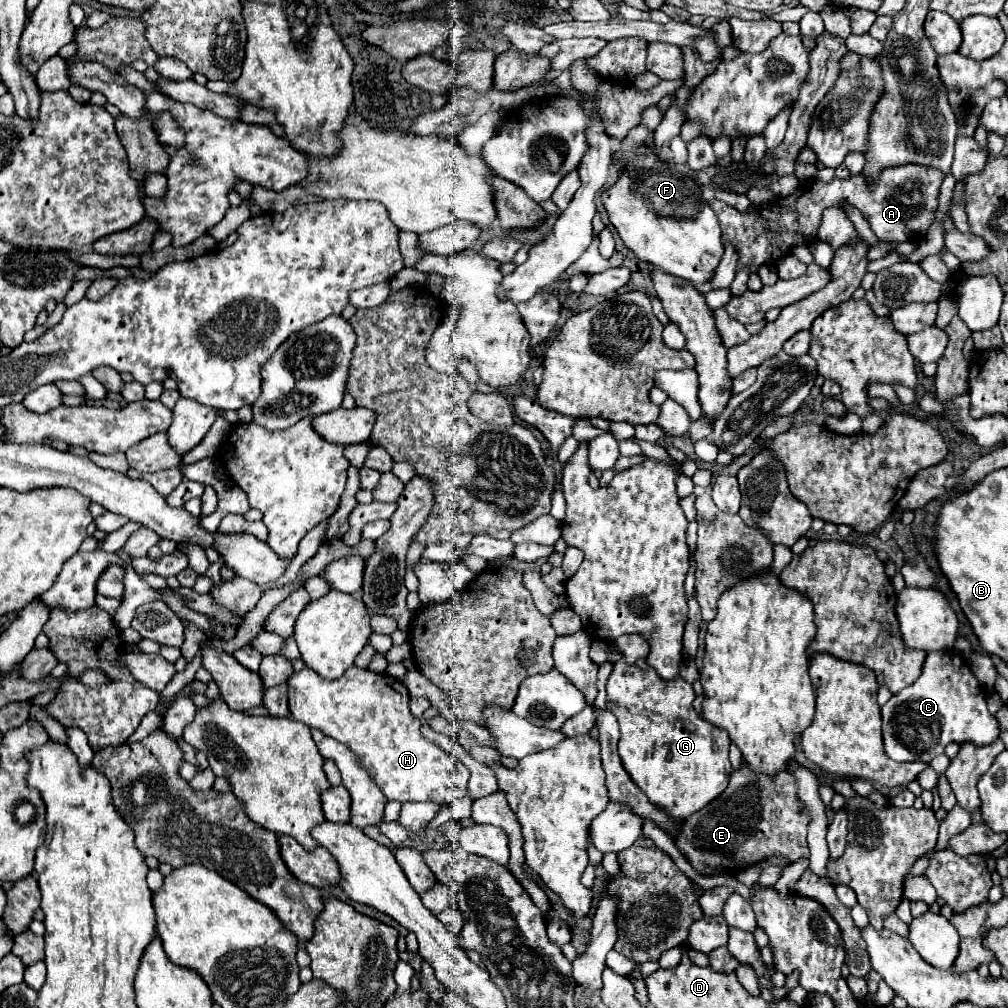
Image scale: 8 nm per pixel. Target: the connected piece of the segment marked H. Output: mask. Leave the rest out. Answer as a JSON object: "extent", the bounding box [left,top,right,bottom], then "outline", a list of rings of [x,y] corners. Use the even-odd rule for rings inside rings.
{"extent":[288,665,470,805],"outline":[[[356,665],[340,679],[328,681],[314,669],[304,667],[288,679],[288,697],[292,719],[344,743],[388,801],[434,801],[446,805],[466,795],[470,771],[460,759],[420,735],[420,721],[408,707],[410,695],[402,681]]]}

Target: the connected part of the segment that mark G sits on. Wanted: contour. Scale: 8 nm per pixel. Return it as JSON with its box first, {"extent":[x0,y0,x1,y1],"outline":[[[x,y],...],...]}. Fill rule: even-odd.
{"extent":[606,659,732,819],"outline":[[[622,659],[616,661],[612,675],[606,683],[608,701],[606,707],[618,717],[620,723],[620,743],[618,753],[624,769],[632,777],[632,781],[646,793],[648,801],[662,811],[666,811],[674,819],[686,819],[692,813],[700,811],[712,799],[716,799],[728,787],[732,765],[728,759],[730,737],[722,727],[716,727],[702,719],[694,707],[694,689],[684,679],[672,679],[672,683],[660,679],[656,671],[640,659],[640,663],[628,665]]]}

